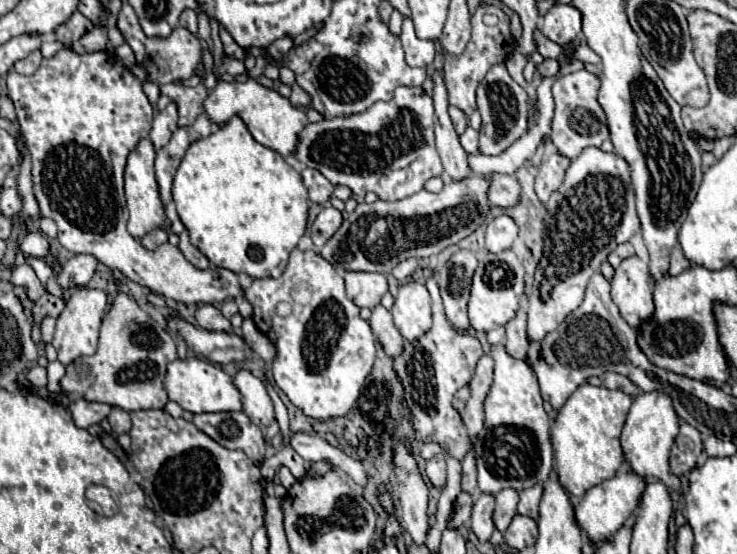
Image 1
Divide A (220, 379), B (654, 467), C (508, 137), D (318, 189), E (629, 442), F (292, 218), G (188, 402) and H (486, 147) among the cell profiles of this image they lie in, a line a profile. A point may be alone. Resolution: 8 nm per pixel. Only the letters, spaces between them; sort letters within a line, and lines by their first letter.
A G
B E
C H
D
F

